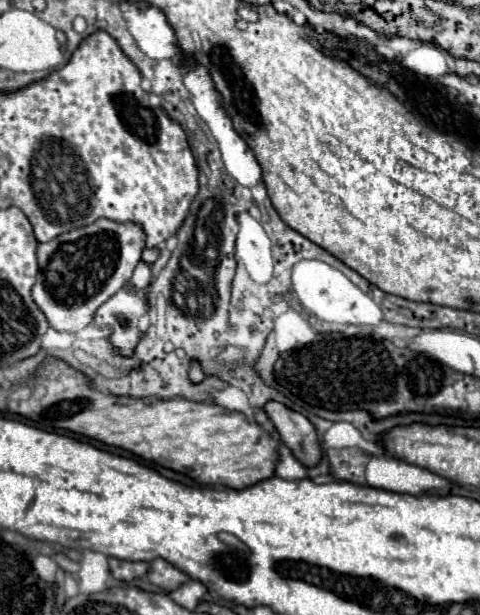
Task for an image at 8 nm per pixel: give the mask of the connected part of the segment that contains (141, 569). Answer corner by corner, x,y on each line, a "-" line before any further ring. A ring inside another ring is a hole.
111,557
109,559
109,567
111,567
111,575
115,579
133,581
133,579
137,579
137,577
147,573
149,563
143,563
143,561
139,561
139,563
135,563
135,561
119,561
119,559

